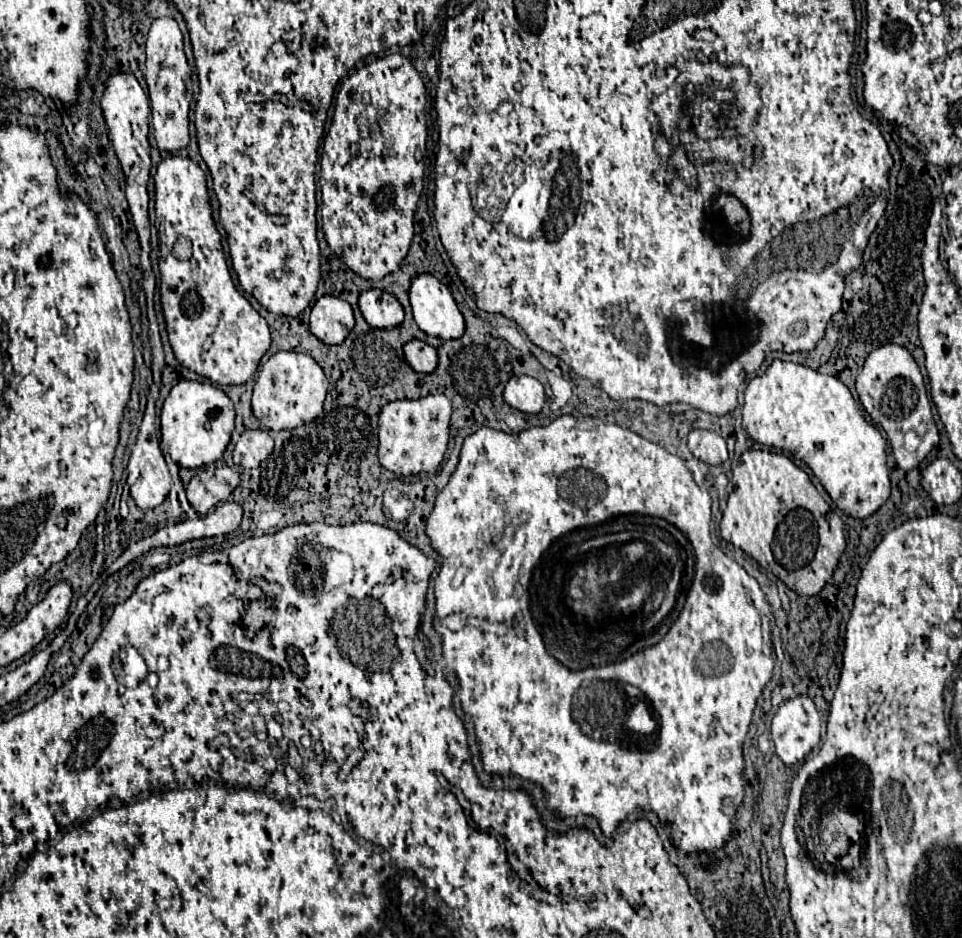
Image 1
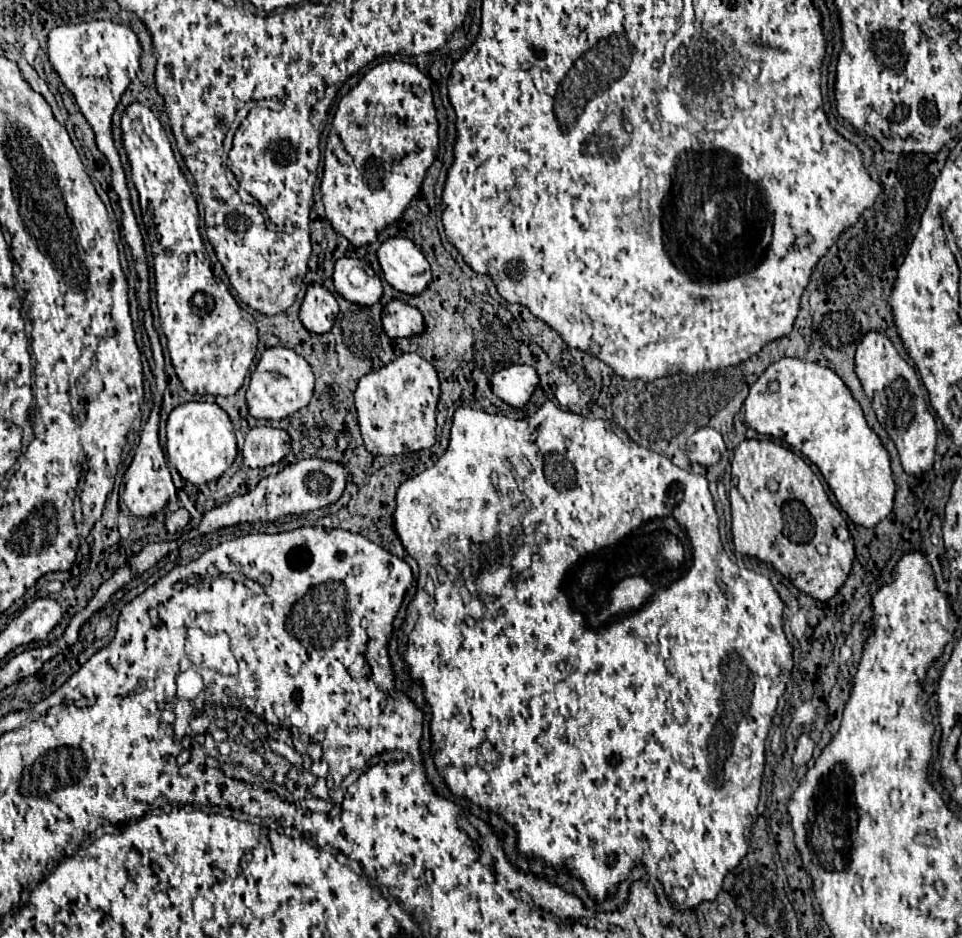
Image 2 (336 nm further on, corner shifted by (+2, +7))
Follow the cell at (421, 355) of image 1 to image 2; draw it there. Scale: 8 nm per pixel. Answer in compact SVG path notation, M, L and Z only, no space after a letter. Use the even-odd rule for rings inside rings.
M391 299L383 311L383 329L389 337L413 337L423 333L423 315L419 313L417 307L401 301L401 299Z

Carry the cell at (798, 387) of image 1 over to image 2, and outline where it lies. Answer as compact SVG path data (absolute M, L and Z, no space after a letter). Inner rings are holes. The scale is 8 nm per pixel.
M783 357L777 363L769 365L749 389L749 395L745 399L745 421L757 433L781 439L787 445L799 449L805 457L809 457L821 469L821 475L825 477L829 489L835 493L837 503L855 525L871 529L891 513L895 483L891 477L893 473L889 453L881 445L879 437L869 429L863 411L853 399L847 385L829 367L789 357Z

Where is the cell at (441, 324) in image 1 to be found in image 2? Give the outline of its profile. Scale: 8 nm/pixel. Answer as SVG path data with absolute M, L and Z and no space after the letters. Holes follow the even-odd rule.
M389 237L377 249L383 277L401 293L423 293L431 281L431 267L425 255L409 237Z

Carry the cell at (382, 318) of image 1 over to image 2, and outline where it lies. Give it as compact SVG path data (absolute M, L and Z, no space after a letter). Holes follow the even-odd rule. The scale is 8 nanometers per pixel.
M341 257L333 271L335 291L351 303L375 305L383 295L383 285L369 263L353 257Z

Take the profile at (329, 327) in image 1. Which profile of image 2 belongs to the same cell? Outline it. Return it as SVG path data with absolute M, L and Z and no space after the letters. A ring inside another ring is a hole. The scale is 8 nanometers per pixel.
M319 283L311 285L299 309L299 319L311 333L327 333L333 327L339 305L335 297Z

